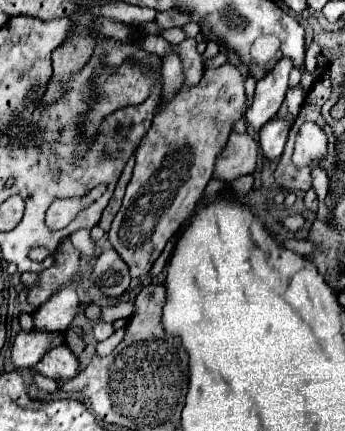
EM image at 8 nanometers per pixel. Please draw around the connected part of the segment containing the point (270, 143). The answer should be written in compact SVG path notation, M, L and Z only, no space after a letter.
M271 119L267 125L263 125L261 129L261 151L267 159L279 159L283 149L285 149L285 141L289 135L289 123L283 119Z

